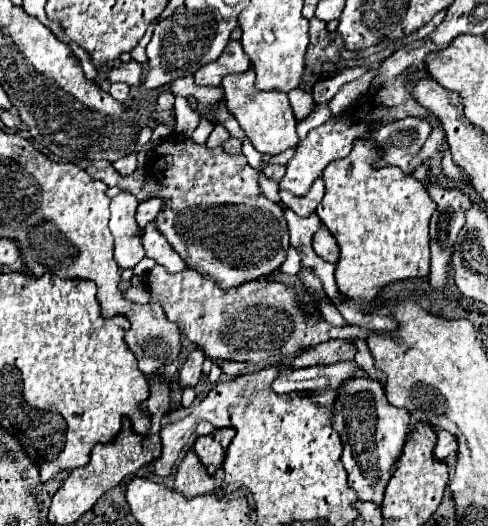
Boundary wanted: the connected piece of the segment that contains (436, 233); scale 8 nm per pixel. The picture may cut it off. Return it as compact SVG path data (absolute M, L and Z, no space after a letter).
M438 179L428 187L428 193L438 205L430 221L430 283L432 287L442 289L446 285L446 271L448 271L448 259L452 255L452 241L456 241L460 227L464 227L464 211L472 205L472 201L458 187L446 187Z

